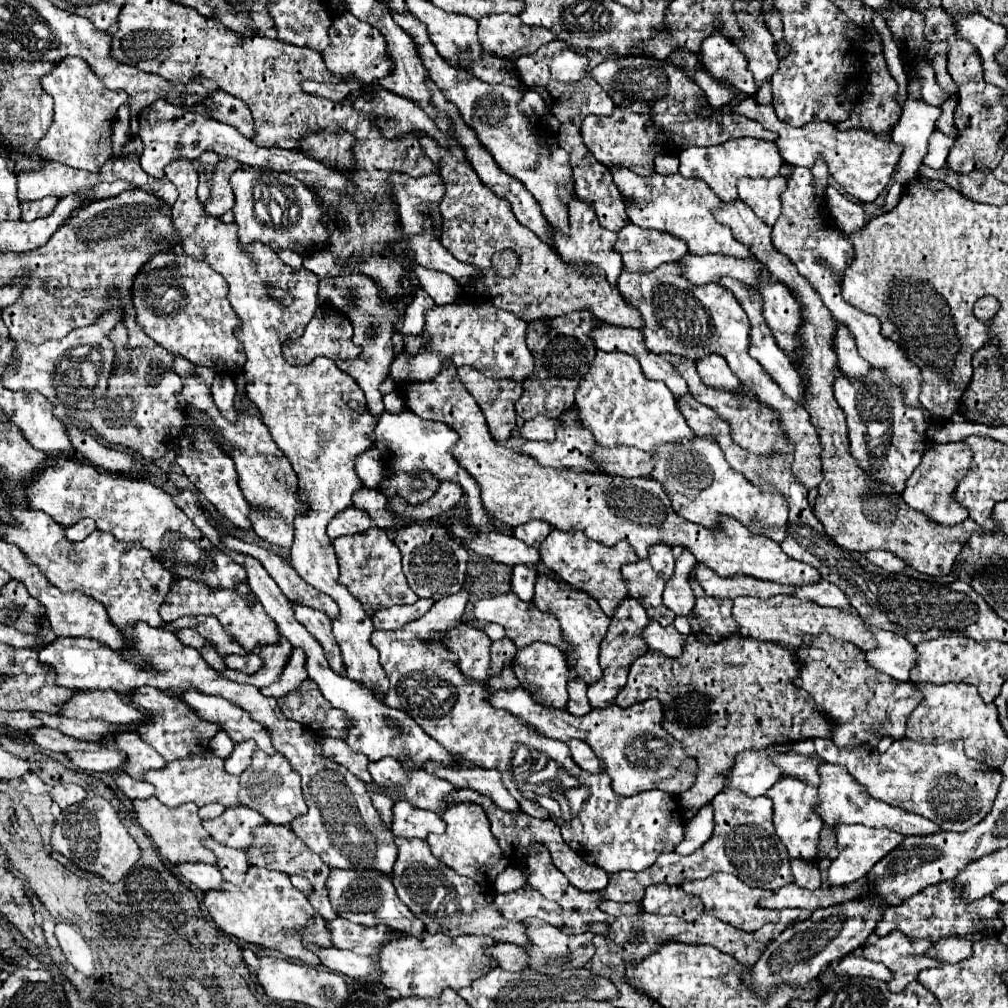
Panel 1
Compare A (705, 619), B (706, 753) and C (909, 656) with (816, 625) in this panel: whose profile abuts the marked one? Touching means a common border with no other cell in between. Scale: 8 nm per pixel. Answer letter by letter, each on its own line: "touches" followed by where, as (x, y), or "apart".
A: touches (732, 616)
B: touches (764, 640)
C: touches (874, 638)

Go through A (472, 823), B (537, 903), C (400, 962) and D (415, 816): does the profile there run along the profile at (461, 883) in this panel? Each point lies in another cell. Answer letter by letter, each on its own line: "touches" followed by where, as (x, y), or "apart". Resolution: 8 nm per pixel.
A: touches (452, 868)
B: touches (501, 914)
C: touches (461, 934)
D: touches (411, 837)

